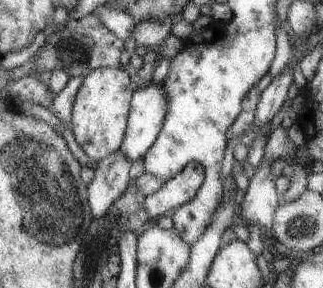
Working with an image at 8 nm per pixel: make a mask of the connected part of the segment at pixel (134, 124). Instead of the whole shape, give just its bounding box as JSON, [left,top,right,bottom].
[120,81,168,163]

